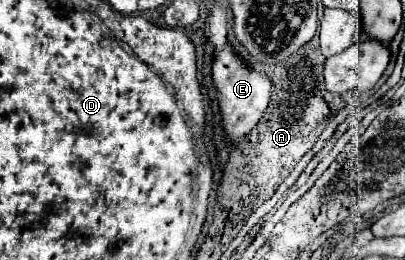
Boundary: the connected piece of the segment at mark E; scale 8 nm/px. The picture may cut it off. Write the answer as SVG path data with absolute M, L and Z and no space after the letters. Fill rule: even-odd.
M226 41L222 51L218 51L214 63L212 63L212 79L218 89L218 103L222 113L222 123L228 139L232 143L240 141L246 133L252 131L252 127L262 119L264 109L270 101L272 83L270 77L264 71L256 71L252 67L246 67L246 61L234 53L232 45Z

